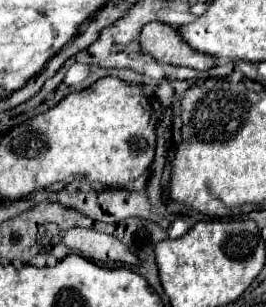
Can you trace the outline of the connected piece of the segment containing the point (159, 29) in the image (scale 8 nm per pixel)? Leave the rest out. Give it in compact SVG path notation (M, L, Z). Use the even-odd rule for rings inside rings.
M148 23L140 33L140 45L144 53L150 53L154 59L170 65L190 67L196 71L208 71L216 65L214 57L194 53L194 49L190 49L190 45L178 37L178 29L166 23Z

